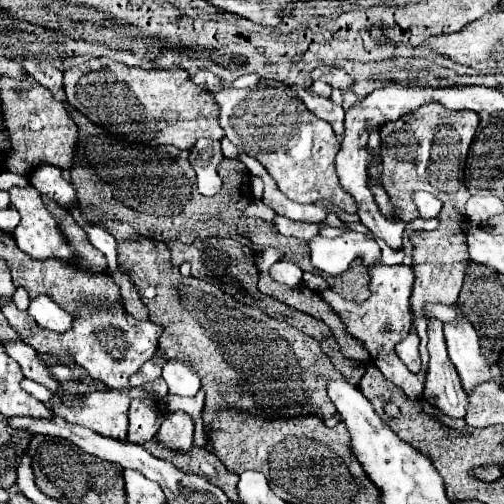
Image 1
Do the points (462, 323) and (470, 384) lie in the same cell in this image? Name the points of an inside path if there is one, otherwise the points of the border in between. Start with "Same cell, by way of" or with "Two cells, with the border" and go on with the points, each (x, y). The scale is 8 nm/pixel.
Same cell, by way of (463, 354)

